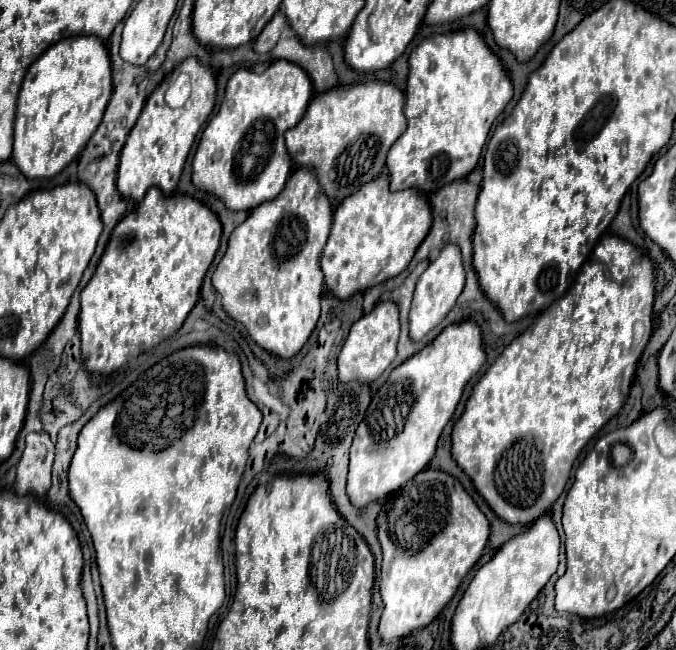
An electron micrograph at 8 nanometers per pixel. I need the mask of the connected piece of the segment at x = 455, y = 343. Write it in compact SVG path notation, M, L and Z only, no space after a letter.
M467 320L447 326L431 344L389 374L357 426L351 446L347 494L357 508L365 508L369 502L385 498L417 472L425 470L435 454L445 424L451 420L461 400L465 384L483 364L485 352L481 348L481 330L475 322Z

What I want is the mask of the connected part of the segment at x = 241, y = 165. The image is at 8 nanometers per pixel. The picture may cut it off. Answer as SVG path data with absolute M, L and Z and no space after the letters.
M275 60L261 74L239 68L227 84L219 112L203 130L193 158L193 184L223 200L229 210L253 210L261 202L273 200L291 172L283 134L301 120L311 96L309 76L289 60Z

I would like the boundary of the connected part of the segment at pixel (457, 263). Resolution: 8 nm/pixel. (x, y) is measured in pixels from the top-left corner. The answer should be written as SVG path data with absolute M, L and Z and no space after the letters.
M449 244L441 250L441 254L427 266L427 270L419 276L411 310L409 310L409 336L413 342L419 342L431 328L435 328L455 306L459 294L465 286L465 270L461 262L461 250L455 244Z

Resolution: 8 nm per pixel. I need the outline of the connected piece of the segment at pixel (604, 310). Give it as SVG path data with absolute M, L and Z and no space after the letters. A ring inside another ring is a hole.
M607 234L599 240L597 248L591 252L591 258L589 258L593 264L595 260L603 264L603 270L595 270L595 266L585 266L585 286L583 286L583 268L573 284L573 288L569 288L569 292L553 302L521 336L517 336L501 354L499 358L487 368L487 372L475 382L473 386L473 392L465 404L465 412L461 414L461 418L455 422L453 426L453 458L457 460L457 464L465 470L465 474L473 480L475 488L479 490L479 494L487 500L487 504L491 506L491 510L505 522L509 524L531 524L535 522L539 516L547 514L549 508L553 506L553 502L561 496L561 492L565 490L565 484L569 480L569 472L573 468L573 462L575 458L581 454L581 450L585 448L585 444L593 438L593 434L603 426L607 424L623 406L627 394L629 394L629 384L633 380L633 374L635 374L635 366L637 366L637 360L651 336L651 330L653 330L653 302L655 302L655 268L653 268L653 262L651 258L639 250L637 246L633 246L631 242L615 236L615 234ZM609 274L611 280L615 280L617 284L611 286L611 280L605 284L605 278L599 278L599 276L605 276ZM595 296L603 296L605 300L603 302L595 302Z

